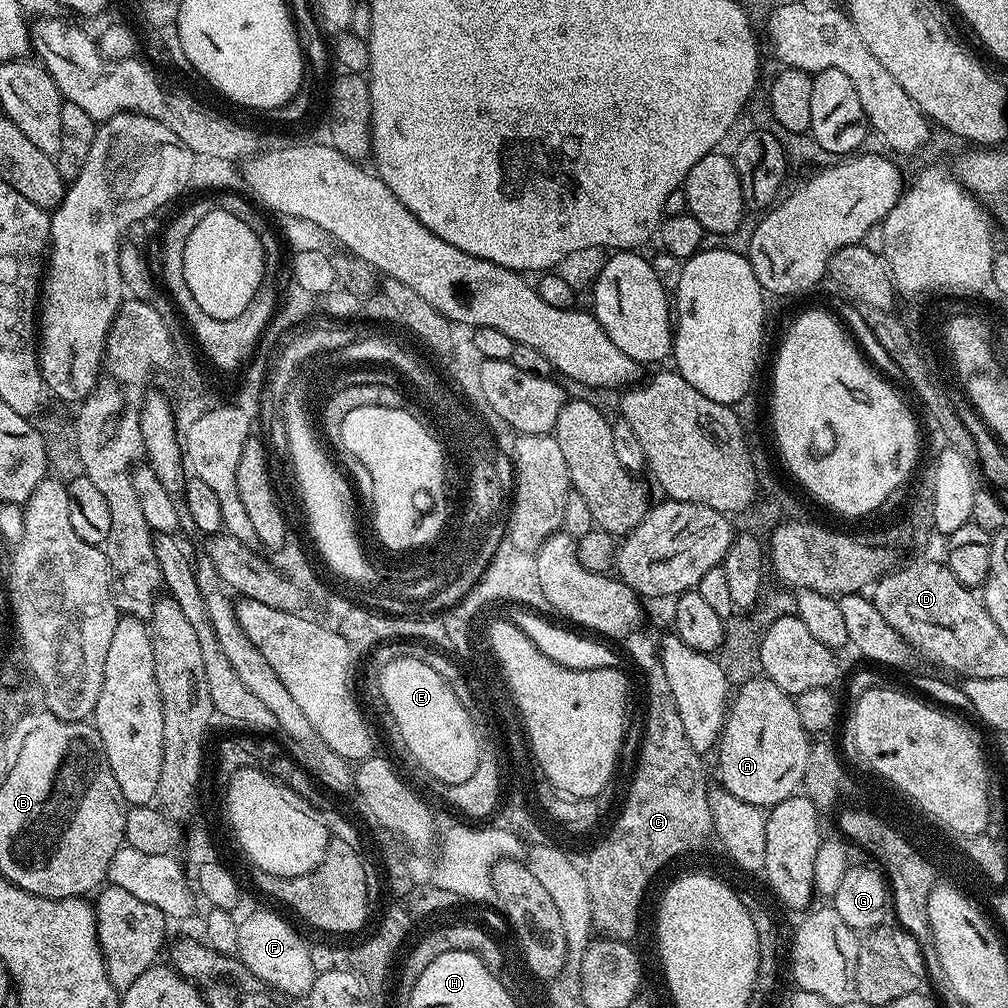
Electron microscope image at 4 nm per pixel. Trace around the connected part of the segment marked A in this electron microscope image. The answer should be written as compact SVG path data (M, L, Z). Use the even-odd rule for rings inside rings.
M761 674L739 685L730 700L724 731L720 734L719 783L734 798L768 810L772 805L797 795L803 785L802 769L809 763L810 733L802 726L793 697Z

